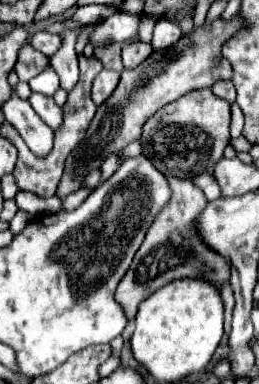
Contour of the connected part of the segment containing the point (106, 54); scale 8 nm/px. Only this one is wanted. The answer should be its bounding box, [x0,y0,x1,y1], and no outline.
[94,44,124,70]

